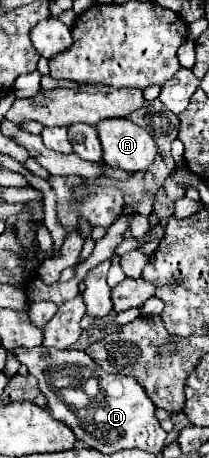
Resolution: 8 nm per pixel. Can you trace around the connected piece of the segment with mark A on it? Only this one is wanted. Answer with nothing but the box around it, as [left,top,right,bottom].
[97,119,155,171]

